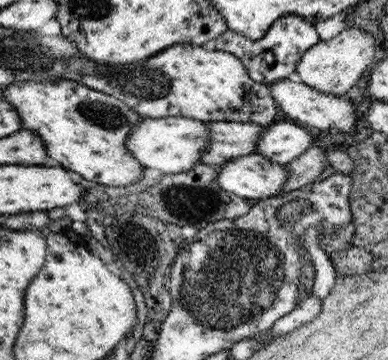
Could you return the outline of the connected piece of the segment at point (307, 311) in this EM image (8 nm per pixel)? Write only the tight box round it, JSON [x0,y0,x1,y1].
[270,294,322,341]

